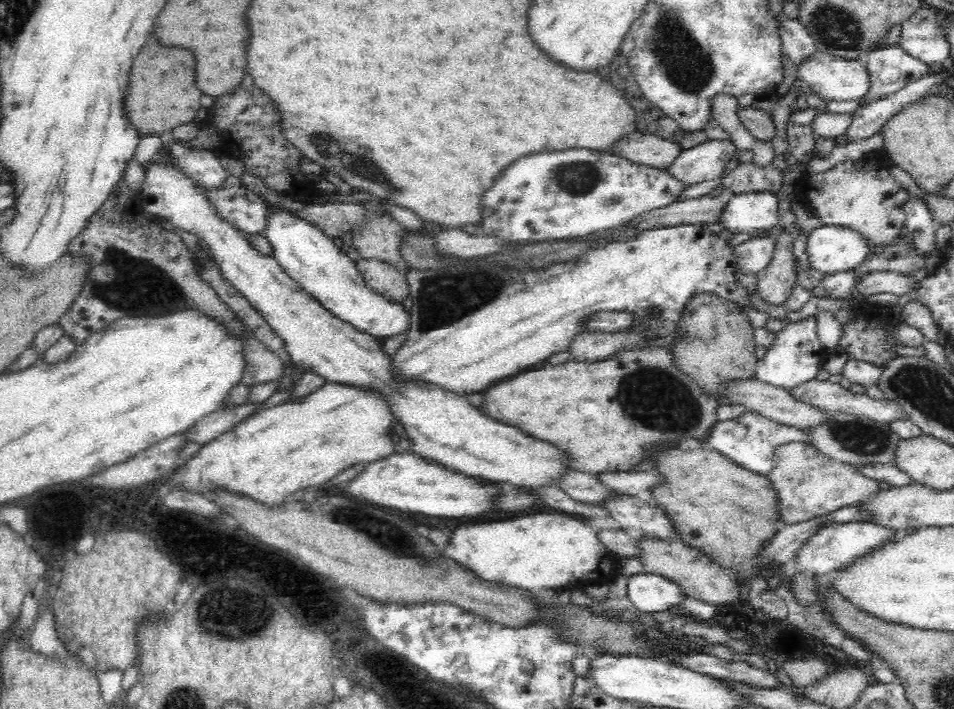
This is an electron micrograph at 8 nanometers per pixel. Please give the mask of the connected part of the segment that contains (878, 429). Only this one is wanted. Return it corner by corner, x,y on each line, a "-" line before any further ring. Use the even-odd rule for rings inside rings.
832,414
816,428
804,428
807,444
816,448
832,461
843,464
862,466
862,464
892,464
896,456
896,445
899,436
892,433
888,423
877,422
848,414

